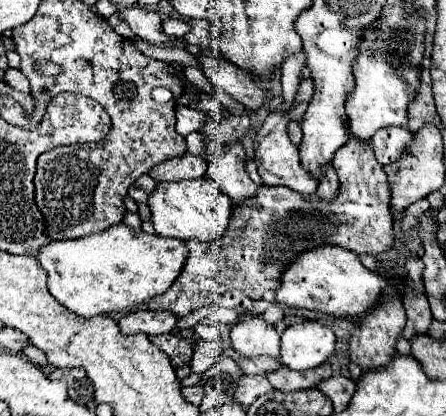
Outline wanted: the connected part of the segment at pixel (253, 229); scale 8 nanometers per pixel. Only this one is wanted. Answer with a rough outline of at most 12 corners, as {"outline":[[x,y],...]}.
{"outline":[[370,142],[334,154],[336,198],[264,186],[224,238],[186,242],[150,310],[186,316],[230,288],[260,300],[298,254],[394,242]]}

